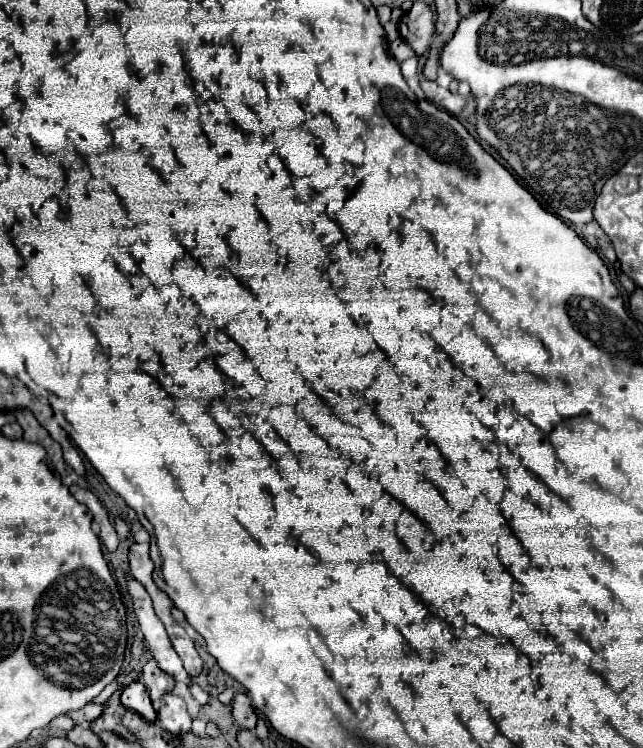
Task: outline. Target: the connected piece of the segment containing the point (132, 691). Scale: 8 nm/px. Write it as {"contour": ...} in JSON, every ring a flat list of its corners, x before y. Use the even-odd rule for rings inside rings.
{"contour":[[133,681,131,685,127,685,125,689,123,689,123,693,121,693,121,703,127,707,127,709,131,709,131,711,135,711,137,715,141,715,145,721,149,721,149,723,153,723,155,719,157,719,157,715,155,715,155,709,153,709,153,705,151,705,151,699,149,699,149,695,147,695,147,691,145,691,145,685,141,685,139,681]]}

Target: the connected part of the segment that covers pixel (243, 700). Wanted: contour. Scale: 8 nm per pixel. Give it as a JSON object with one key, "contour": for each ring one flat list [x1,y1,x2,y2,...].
{"contour":[[239,693,233,699,233,719,239,725,239,729,249,729,249,731,255,729,257,715,251,705,251,699,245,693]]}

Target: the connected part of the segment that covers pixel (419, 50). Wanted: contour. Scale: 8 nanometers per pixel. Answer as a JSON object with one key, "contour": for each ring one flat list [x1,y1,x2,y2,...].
{"contour":[[415,1,411,11,407,13,405,21,401,21,399,27,407,29,407,33,403,33,403,35,409,43,409,47,415,51,417,57,423,57,431,45,431,35,435,31,431,7,425,1]]}

